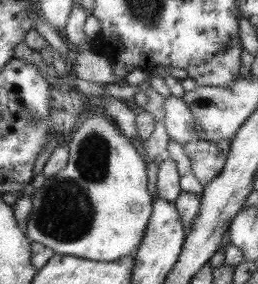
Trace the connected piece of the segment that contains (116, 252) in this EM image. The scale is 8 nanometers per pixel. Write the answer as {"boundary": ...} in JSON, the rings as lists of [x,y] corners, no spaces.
{"boundary":[[[90,112],[75,130],[68,134],[65,143],[69,148],[68,160],[62,170],[46,178],[40,188],[28,189],[31,211],[22,229],[31,242],[37,242],[56,254],[84,258],[94,262],[110,262],[134,253],[151,213],[153,201],[146,191],[144,159],[104,112]]]}

